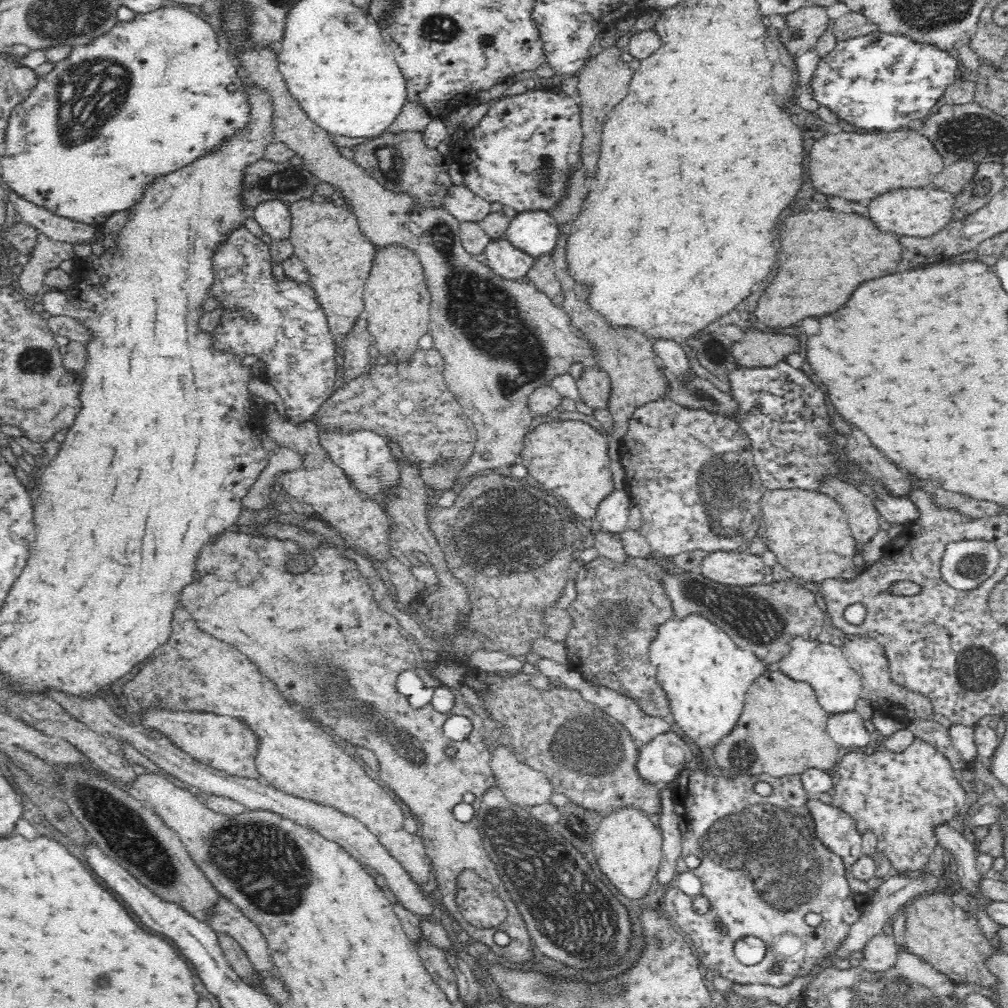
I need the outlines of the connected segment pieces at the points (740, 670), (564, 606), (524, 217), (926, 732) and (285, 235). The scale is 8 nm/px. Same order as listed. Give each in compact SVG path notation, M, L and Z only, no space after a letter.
M698 610L684 615L673 614L660 622L648 642L647 650L647 658L656 666L658 682L670 701L670 720L676 722L694 744L710 748L719 742L716 739L718 736L724 736L736 724L742 712L746 690L766 672L768 664L754 651L748 652L738 646L726 630Z
M567 580L562 598L554 604L545 616L550 627L547 634L549 638L554 640L566 639L568 632L572 630L575 623L571 613L571 606L577 598L578 588L576 580Z
M520 210L510 218L504 236L532 256L553 253L558 234L557 220L549 211Z
M914 720L908 724L907 729L911 730L914 736L934 745L955 766L961 765L958 751L953 745L949 744L949 729L945 728L942 723L932 722L932 720Z
M282 201L257 204L252 210L252 216L272 241L286 241L291 235L290 213Z

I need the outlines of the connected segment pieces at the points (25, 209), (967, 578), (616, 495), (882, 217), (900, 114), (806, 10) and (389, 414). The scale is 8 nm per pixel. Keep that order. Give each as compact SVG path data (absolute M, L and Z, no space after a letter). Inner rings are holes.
M8 192L6 198L10 204L14 204L14 210L22 216L22 220L34 225L50 238L74 244L79 241L90 241L95 237L95 227L74 218L60 216L44 206L32 204L16 192Z
M984 538L953 542L941 560L941 577L958 590L978 586L998 566L1000 551Z
M615 488L598 502L593 523L615 534L628 528L628 517L632 500L626 488Z
M932 185L914 188L892 188L870 202L870 218L882 230L894 230L906 236L926 237L944 228L953 218L955 194Z
M871 34L837 42L834 49L817 64L811 86L819 104L830 106L840 118L866 130L898 130L921 118L936 106L940 96L956 81L958 60L934 42L918 42L905 35Z
M812 4L787 14L785 22L787 25L781 30L779 42L790 54L795 55L799 51L814 49L827 32L830 16L825 7Z
M412 355L397 358L398 380L386 380L382 388L380 368L376 365L367 377L351 380L333 392L317 410L319 422L327 426L343 428L371 428L383 437L392 436L402 448L404 459L420 468L420 479L424 480L424 490L446 492L453 490L454 481L465 476L474 454L475 429L473 425L462 424L464 410L456 396L448 390L444 376L428 376L426 366L412 362Z

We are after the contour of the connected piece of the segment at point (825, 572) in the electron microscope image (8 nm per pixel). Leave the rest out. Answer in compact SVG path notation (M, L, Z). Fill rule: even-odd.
M801 489L768 490L763 492L760 499L759 506L767 529L766 549L774 552L778 562L796 574L801 583L808 581L821 584L828 579L838 579L842 572L852 568L858 542L850 531L849 520L839 502L819 491Z

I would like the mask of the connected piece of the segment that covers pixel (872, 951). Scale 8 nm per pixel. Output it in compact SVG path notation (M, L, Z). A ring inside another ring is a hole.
M888 930L876 936L860 955L860 968L870 974L881 975L894 968L897 962L897 946Z

